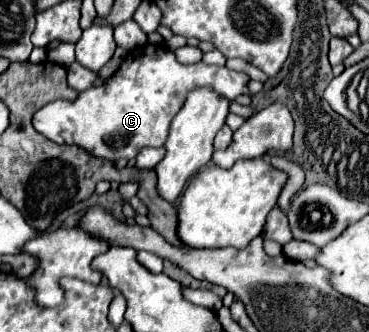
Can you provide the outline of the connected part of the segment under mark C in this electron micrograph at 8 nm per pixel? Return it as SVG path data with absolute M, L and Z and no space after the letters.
M145 44L129 52L119 70L103 86L81 92L77 100L55 100L37 110L33 126L57 144L75 144L99 158L117 162L119 158L135 158L145 146L163 146L169 138L169 124L191 90L213 88L219 96L235 100L239 94L249 94L245 88L247 80L249 76L225 66L219 68L205 62L181 64L175 52L165 46Z

